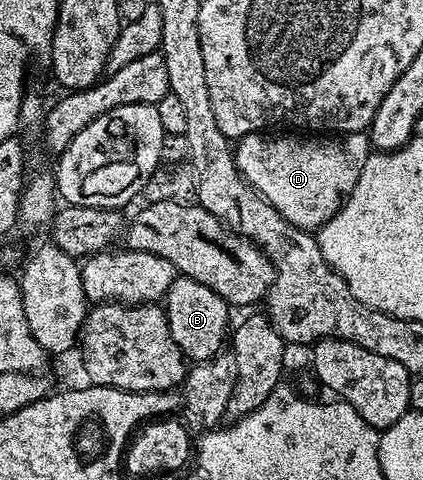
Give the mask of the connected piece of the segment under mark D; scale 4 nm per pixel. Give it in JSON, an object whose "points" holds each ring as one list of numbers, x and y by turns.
{"points":[[270,132,245,134,237,139,234,146,234,159,238,171,248,180,256,192,260,192,292,225,302,230,317,231,342,207,346,197,356,188,356,180,360,180,360,172,364,172,364,164,370,159,372,147,365,133,344,134,341,136,302,136,306,138,289,138,286,134,278,134,273,138]]}

